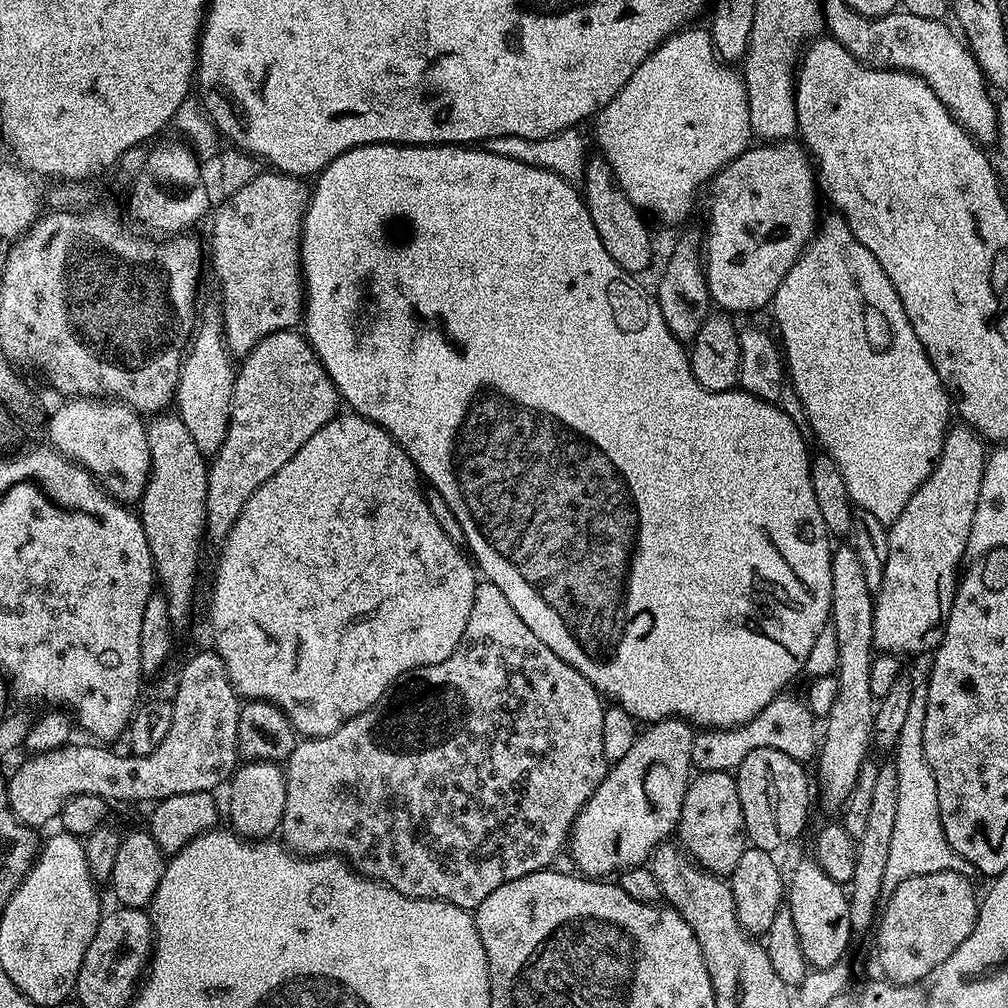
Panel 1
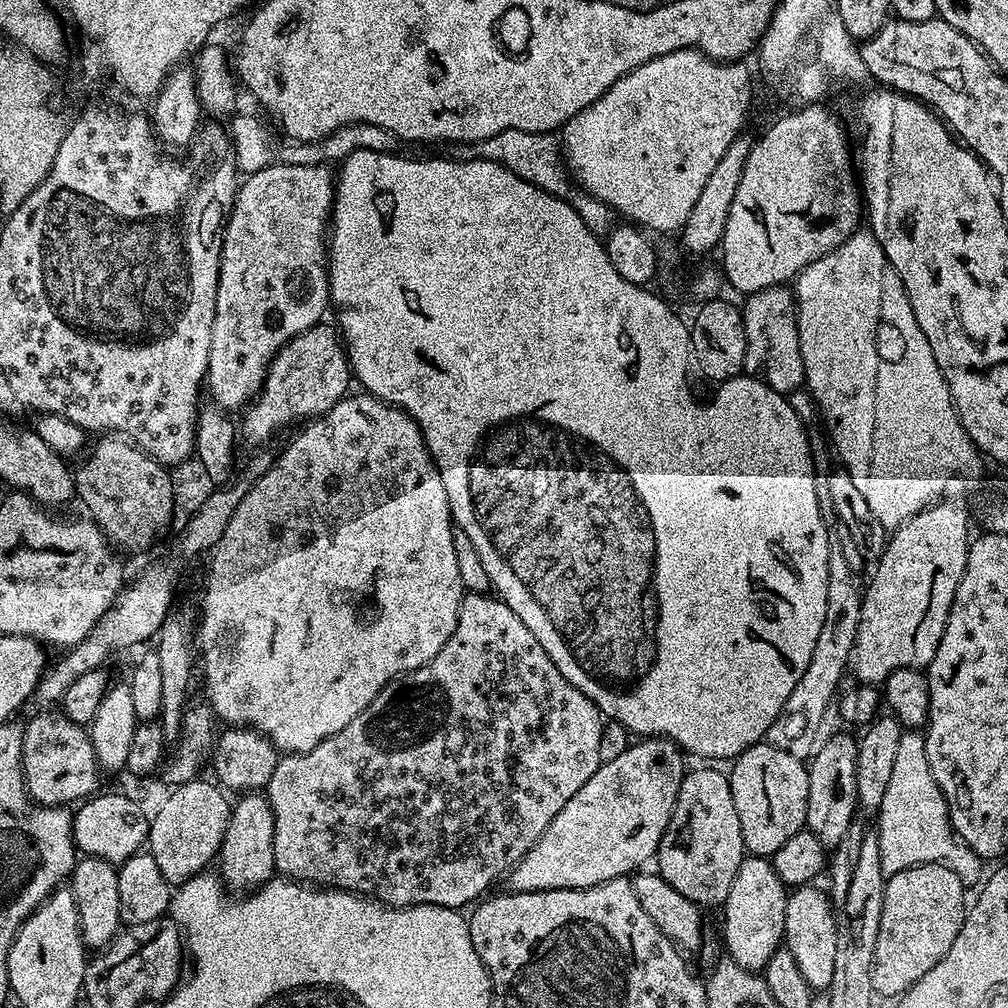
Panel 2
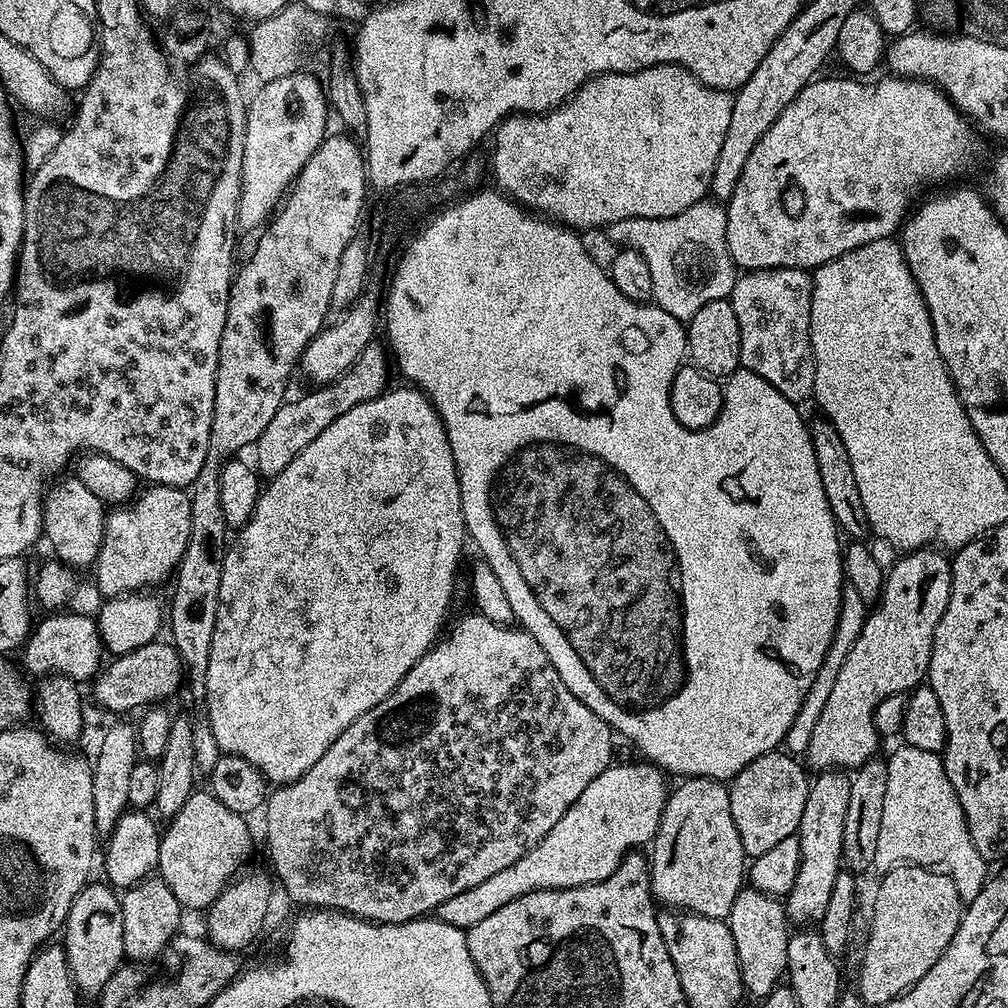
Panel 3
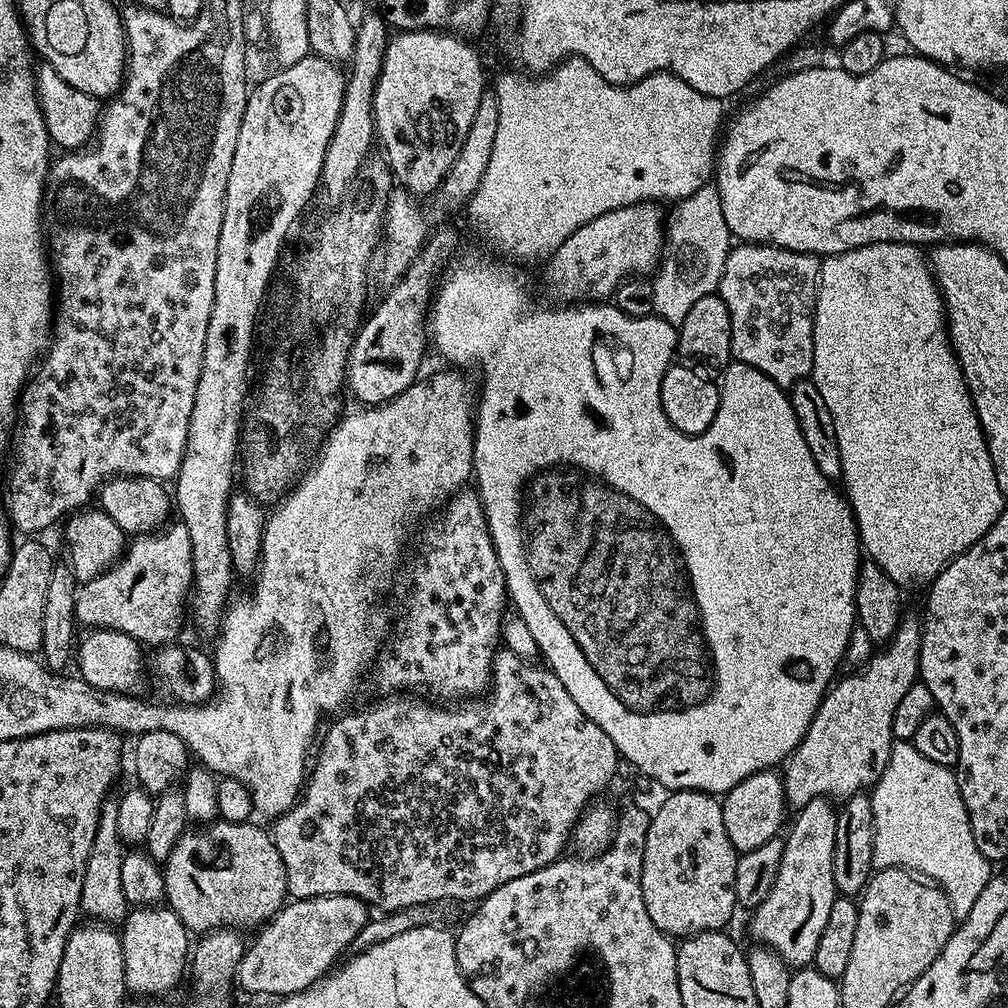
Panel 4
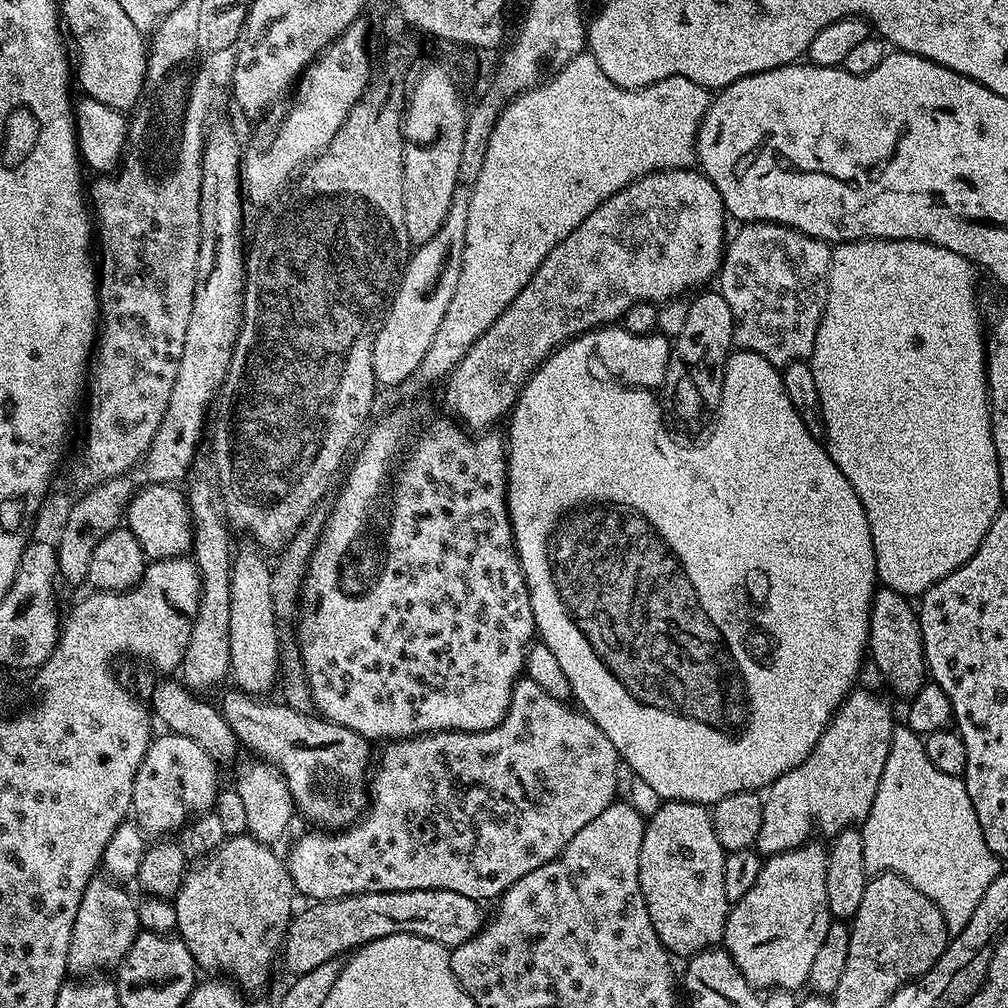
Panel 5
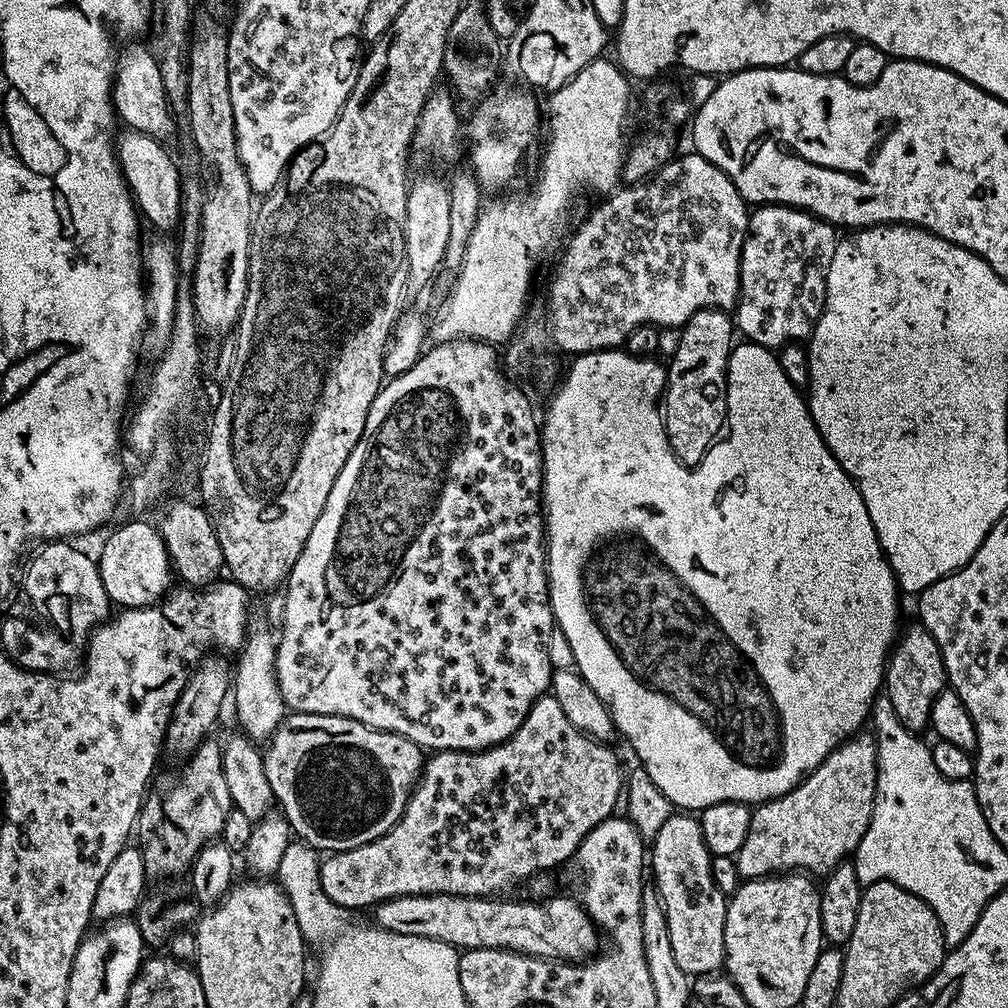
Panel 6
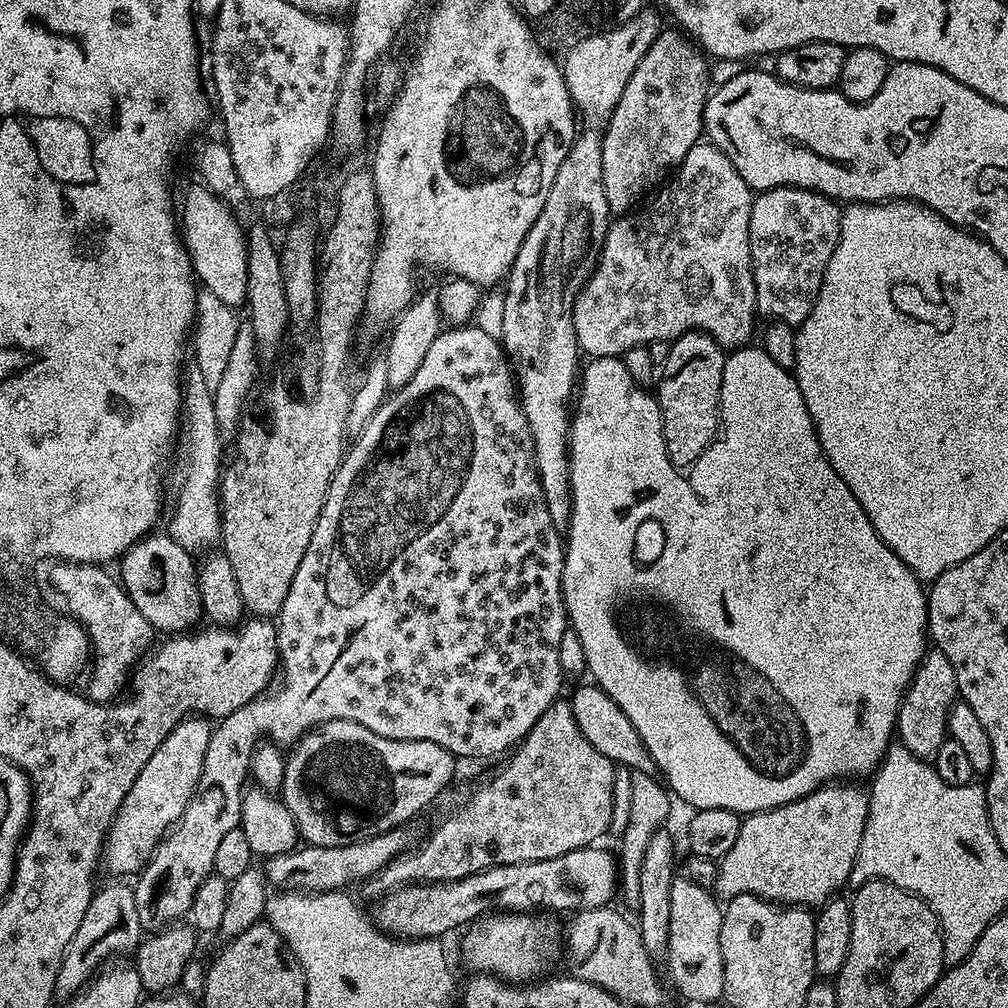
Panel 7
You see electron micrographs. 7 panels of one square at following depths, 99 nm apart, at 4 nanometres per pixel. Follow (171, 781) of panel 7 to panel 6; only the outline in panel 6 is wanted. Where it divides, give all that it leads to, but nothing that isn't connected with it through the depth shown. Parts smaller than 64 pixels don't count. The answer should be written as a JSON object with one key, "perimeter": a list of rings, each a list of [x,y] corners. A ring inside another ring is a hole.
{"perimeter":[[[212,654],[200,661],[189,676],[178,702],[172,707],[172,717],[164,735],[164,748],[179,758],[187,758],[195,752],[198,745],[209,739],[212,727],[224,708],[224,700],[230,696],[230,668]]]}

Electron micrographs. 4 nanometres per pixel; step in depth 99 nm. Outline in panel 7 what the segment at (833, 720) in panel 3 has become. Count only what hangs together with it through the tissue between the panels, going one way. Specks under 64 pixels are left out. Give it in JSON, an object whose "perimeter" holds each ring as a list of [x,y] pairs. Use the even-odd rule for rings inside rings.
{"perimeter":[[[828,782],[823,788],[814,790],[786,806],[745,815],[741,819],[734,846],[730,846],[730,850],[726,850],[726,854],[718,862],[715,891],[724,898],[750,894],[761,896],[773,904],[799,906],[809,910],[819,909],[820,905],[831,900],[841,891],[840,887],[848,884],[854,870],[858,846],[862,846],[862,830],[866,830],[868,792],[855,788],[852,784],[855,783]]]}

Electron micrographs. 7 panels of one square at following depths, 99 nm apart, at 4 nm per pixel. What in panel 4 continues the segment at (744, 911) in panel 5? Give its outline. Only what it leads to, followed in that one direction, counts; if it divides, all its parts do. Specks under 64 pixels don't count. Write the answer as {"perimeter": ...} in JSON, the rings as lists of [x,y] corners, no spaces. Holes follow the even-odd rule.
{"perimeter":[[[819,796],[806,806],[802,806],[795,813],[796,821],[787,829],[783,837],[784,850],[782,862],[778,866],[778,874],[774,878],[774,886],[770,886],[770,894],[751,913],[752,936],[757,945],[776,952],[793,969],[802,968],[812,964],[814,950],[818,950],[818,941],[822,938],[822,930],[830,909],[838,895],[834,886],[834,834],[838,834],[838,808],[829,797]]]}

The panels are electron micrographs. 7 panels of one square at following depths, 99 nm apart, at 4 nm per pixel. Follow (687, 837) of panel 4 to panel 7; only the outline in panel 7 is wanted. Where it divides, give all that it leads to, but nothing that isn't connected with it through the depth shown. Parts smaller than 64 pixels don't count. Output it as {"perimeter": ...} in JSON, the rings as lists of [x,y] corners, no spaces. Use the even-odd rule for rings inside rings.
{"perimeter":[[[687,878],[673,879],[670,886],[670,942],[666,957],[668,976],[673,986],[696,1004],[712,1004],[724,994],[720,945],[723,917],[721,901],[709,889]]]}

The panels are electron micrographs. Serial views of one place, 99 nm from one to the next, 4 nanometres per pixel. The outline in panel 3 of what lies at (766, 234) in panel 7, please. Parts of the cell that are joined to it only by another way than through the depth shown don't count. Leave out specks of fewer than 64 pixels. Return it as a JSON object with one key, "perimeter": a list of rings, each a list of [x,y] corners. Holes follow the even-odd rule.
{"perimeter":[[[763,268],[737,275],[730,297],[740,331],[740,367],[766,378],[782,398],[803,405],[814,386],[814,350],[810,342],[812,277],[802,268]]]}

